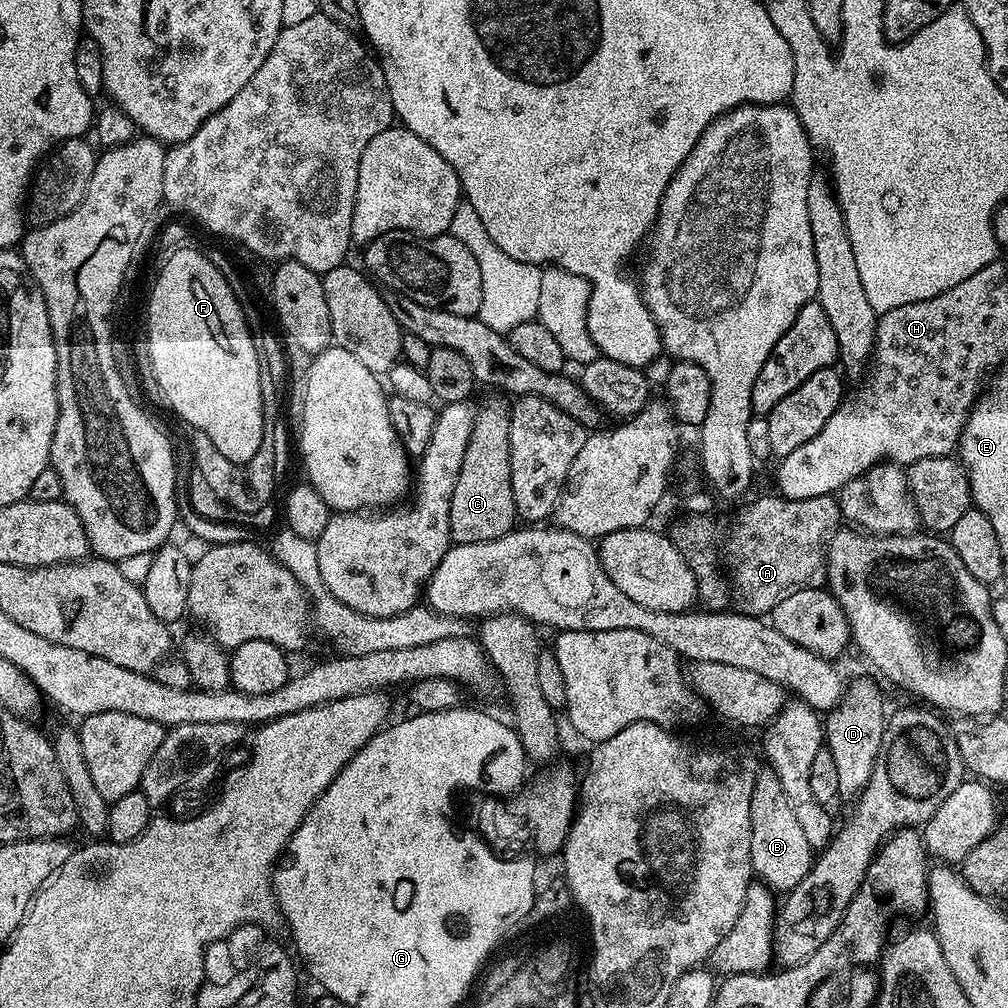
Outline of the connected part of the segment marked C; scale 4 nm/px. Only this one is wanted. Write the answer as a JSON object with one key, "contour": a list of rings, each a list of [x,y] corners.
{"contour":[[[488,400],[476,408],[474,430],[466,446],[466,458],[462,458],[462,471],[454,486],[454,498],[450,498],[450,534],[458,544],[477,544],[502,538],[517,527],[518,517],[514,506],[514,486],[510,486],[510,408],[500,400]]]}

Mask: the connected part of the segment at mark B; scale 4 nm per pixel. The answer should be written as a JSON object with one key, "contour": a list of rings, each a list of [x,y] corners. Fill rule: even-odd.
{"contour":[[[767,766],[757,771],[754,794],[750,794],[750,830],[750,858],[755,879],[777,894],[791,892],[811,870],[814,850],[810,842],[806,842],[806,833],[802,831],[798,817],[786,799],[782,782],[778,782],[778,774]]]}

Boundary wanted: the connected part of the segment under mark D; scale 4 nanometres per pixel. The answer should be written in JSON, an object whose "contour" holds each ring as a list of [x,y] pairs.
{"contour":[[[860,676],[847,685],[840,705],[833,708],[824,718],[825,747],[834,757],[838,773],[839,797],[853,801],[864,791],[873,773],[884,737],[886,711],[879,686],[872,680]]]}

